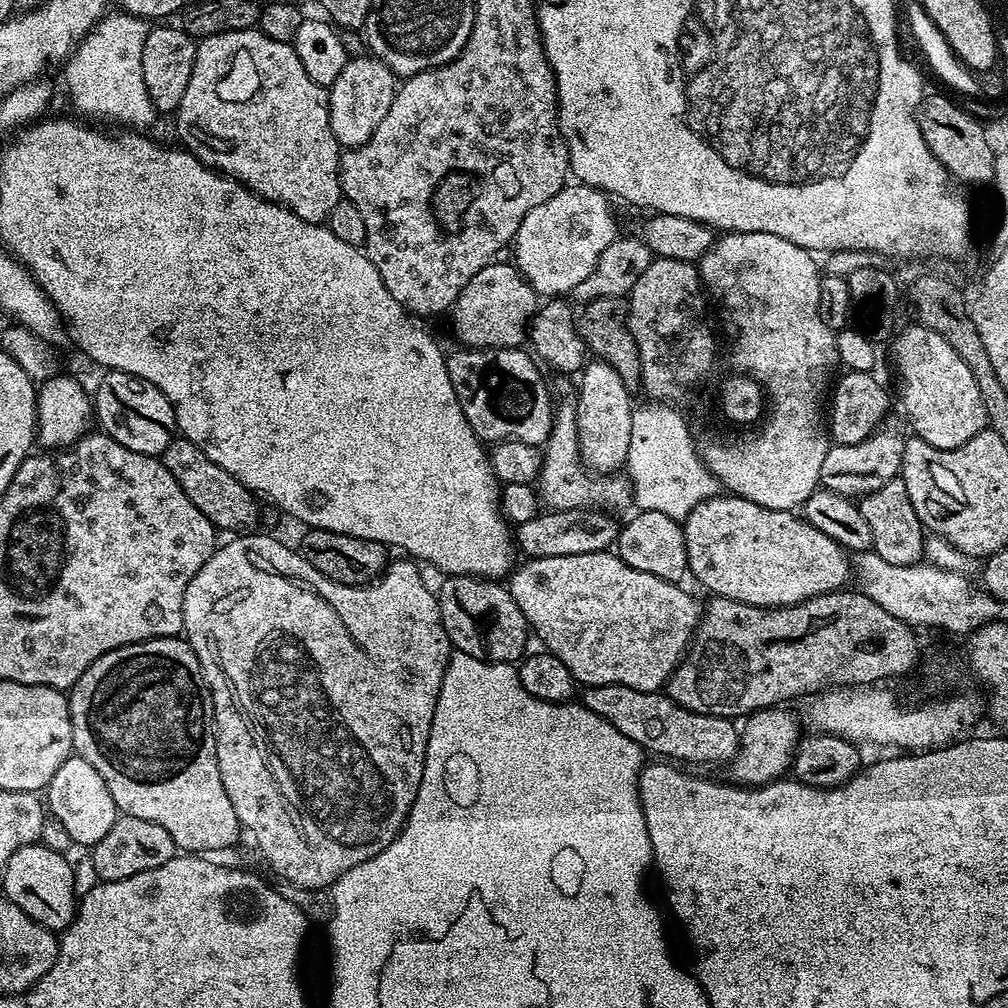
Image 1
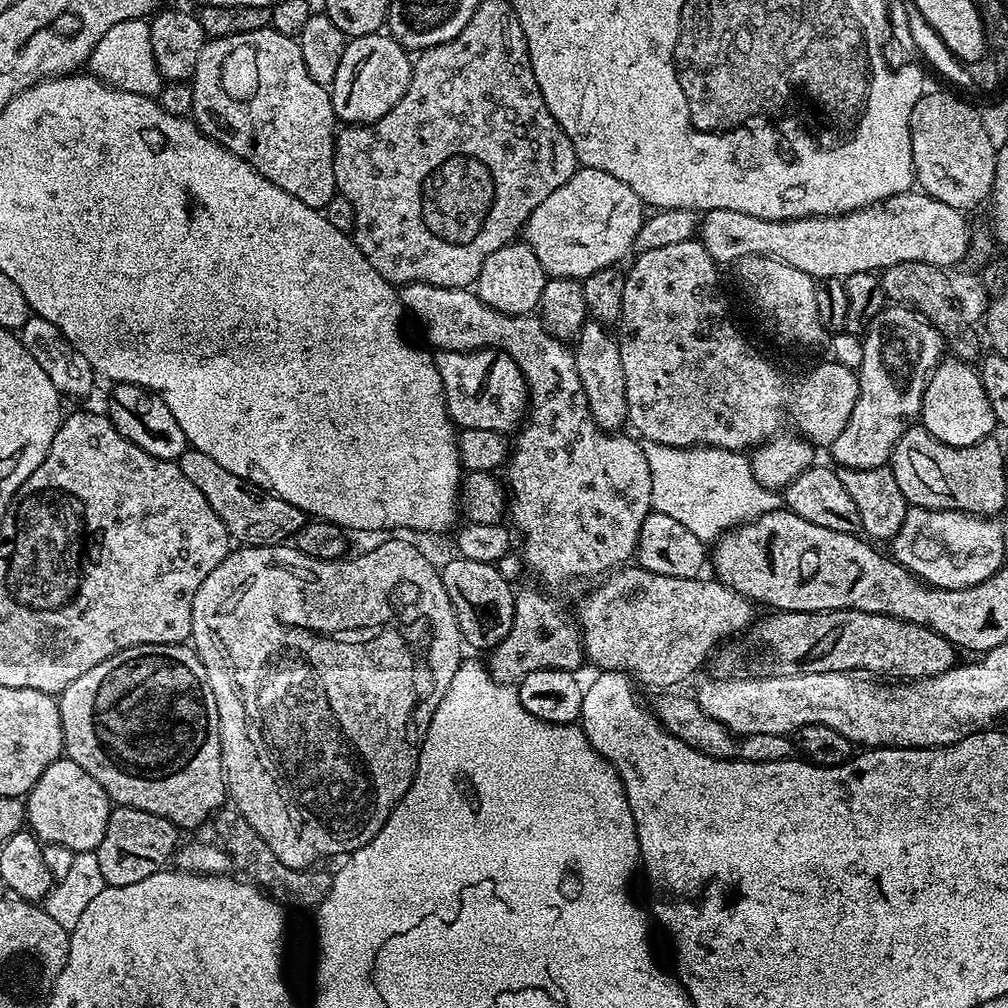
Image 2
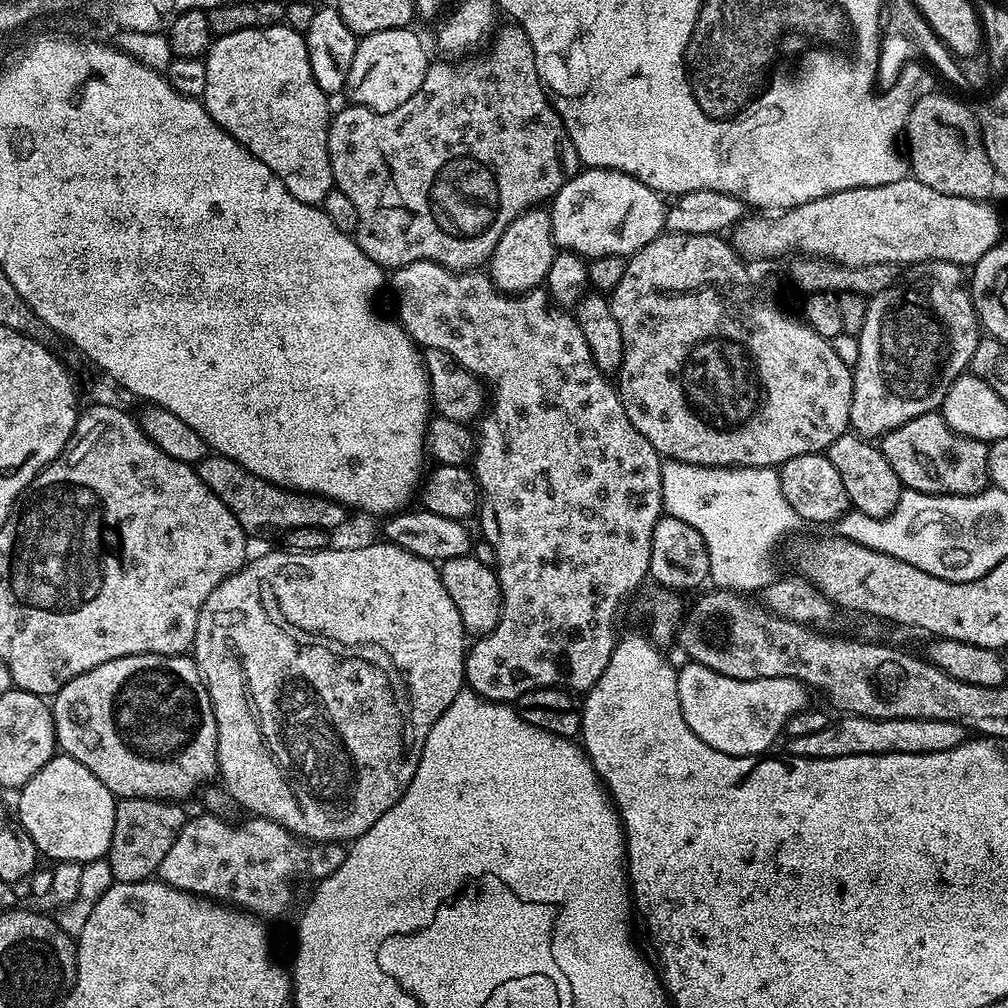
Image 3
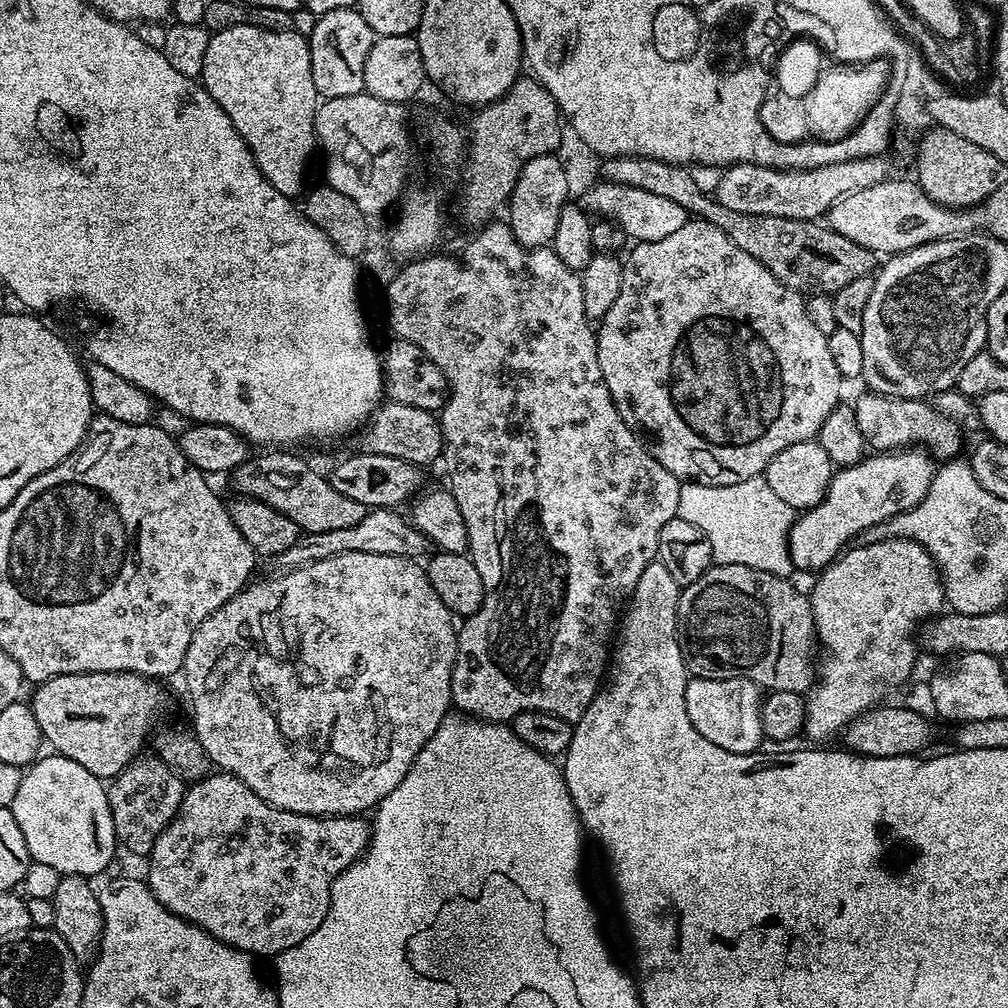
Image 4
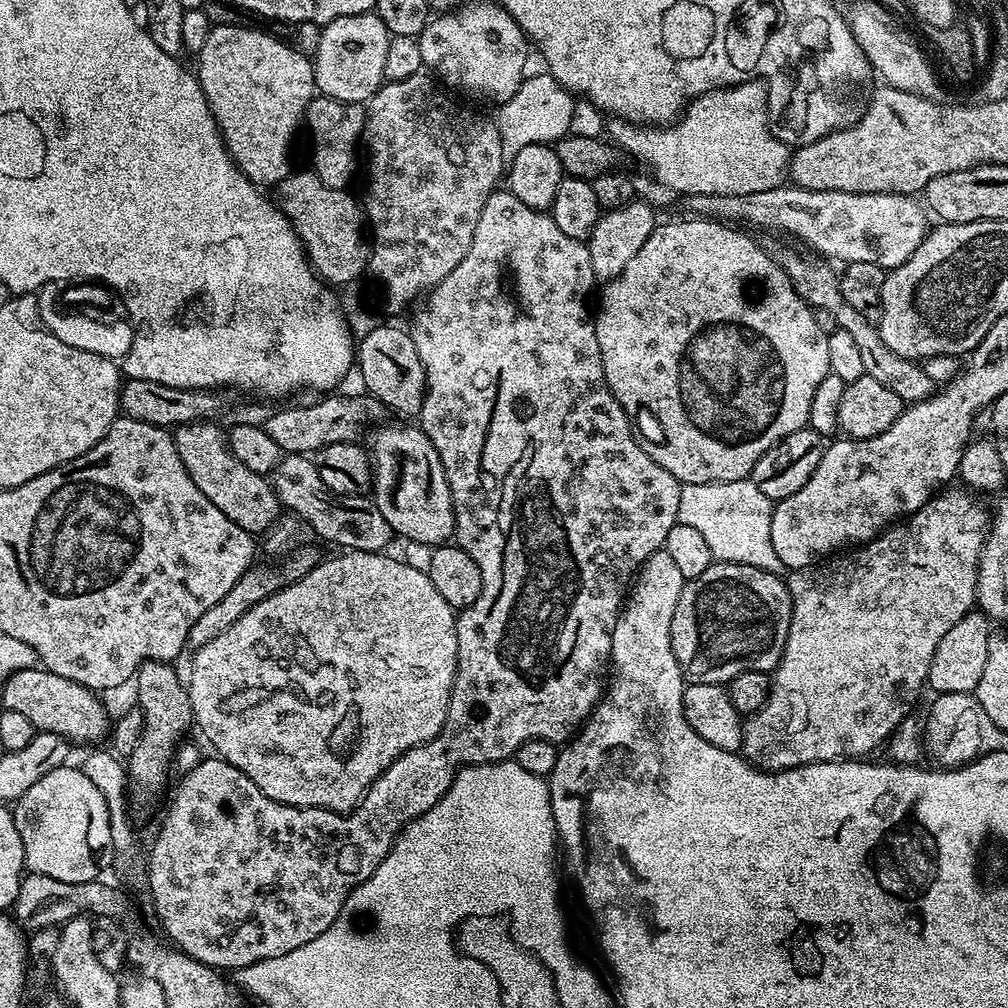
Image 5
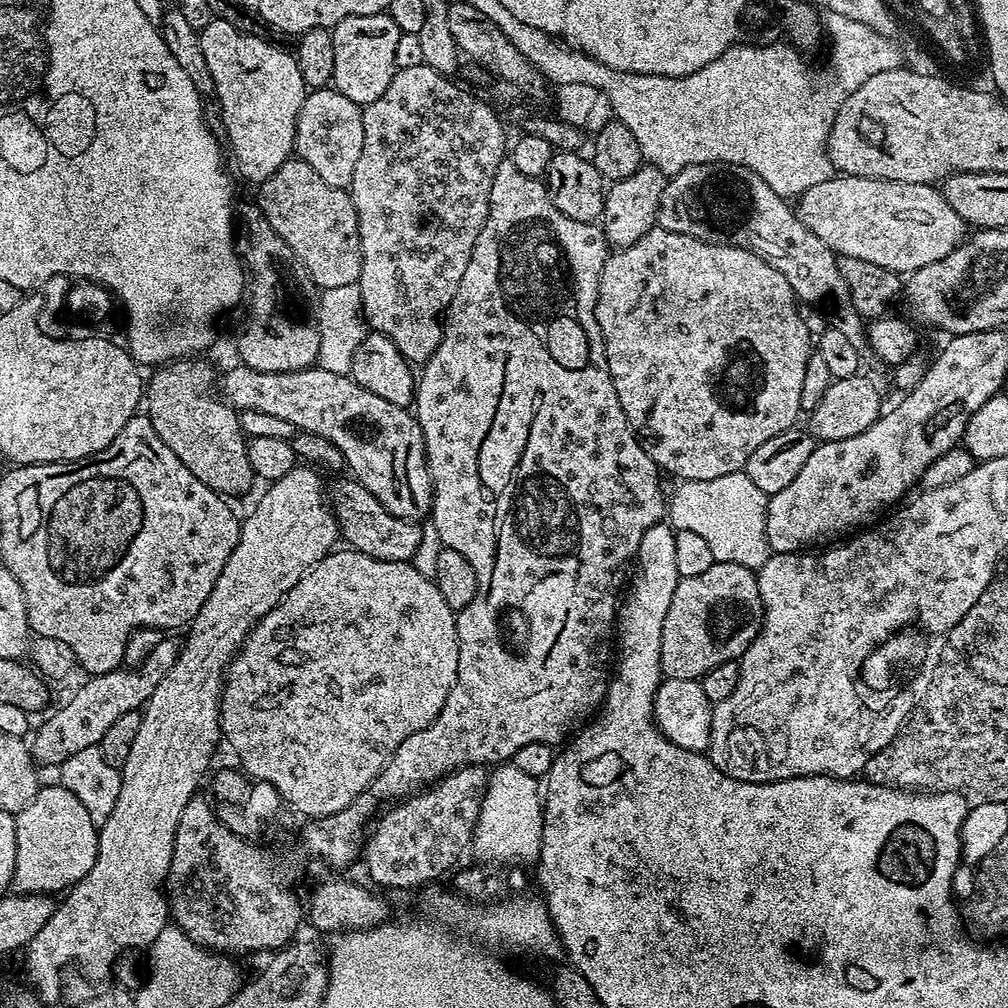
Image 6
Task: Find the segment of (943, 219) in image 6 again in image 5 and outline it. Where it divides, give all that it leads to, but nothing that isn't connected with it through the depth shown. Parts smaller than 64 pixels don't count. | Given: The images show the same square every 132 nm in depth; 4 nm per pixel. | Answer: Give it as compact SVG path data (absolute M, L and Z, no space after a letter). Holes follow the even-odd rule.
M777 186L749 196L692 194L687 197L688 208L692 211L689 213L700 218L717 218L722 222L749 220L750 223L761 224L764 228L782 228L805 240L821 257L849 264L874 262L885 270L894 269L906 262L906 258L910 258L910 254L918 250L918 246L930 231L930 223L928 224L927 218L924 217L925 209L921 201L908 194L784 187Z

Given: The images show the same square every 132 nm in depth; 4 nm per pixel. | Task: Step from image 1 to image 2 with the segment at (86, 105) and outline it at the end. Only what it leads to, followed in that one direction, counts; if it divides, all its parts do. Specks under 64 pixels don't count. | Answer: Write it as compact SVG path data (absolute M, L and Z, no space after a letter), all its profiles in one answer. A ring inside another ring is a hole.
M147 19L118 22L118 26L110 26L102 38L98 38L98 46L88 56L87 71L97 79L103 80L111 88L117 88L130 94L159 97L162 77L154 62L154 54L150 50L150 23Z

